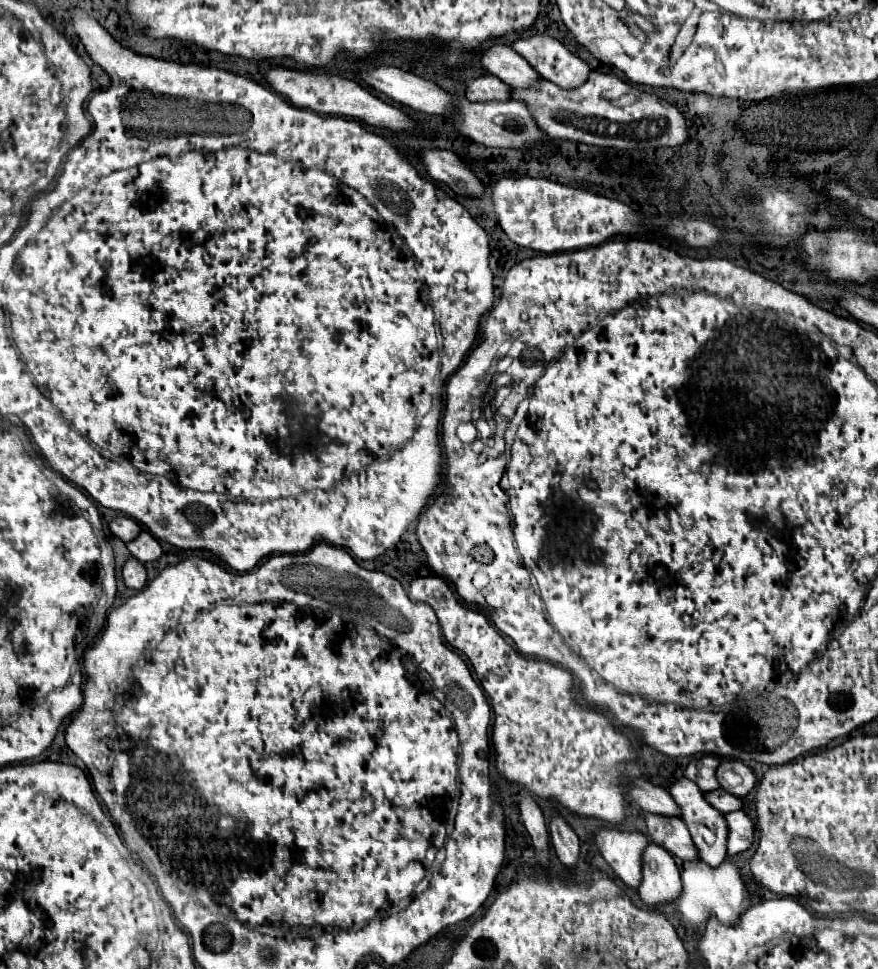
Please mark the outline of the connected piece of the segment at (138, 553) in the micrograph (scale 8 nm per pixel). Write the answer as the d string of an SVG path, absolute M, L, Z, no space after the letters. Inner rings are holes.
M141 531L139 537L135 537L135 541L127 543L127 549L131 551L133 557L137 557L141 563L149 563L149 561L157 561L161 557L161 545L157 543L157 539L147 533Z

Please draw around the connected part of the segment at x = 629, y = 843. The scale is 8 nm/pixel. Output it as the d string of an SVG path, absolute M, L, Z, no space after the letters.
M599 827L595 833L595 843L615 875L619 875L625 885L637 889L641 883L643 847L649 843L647 837L637 829L621 831Z

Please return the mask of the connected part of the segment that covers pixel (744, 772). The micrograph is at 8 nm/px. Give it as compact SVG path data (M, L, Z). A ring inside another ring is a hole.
M723 759L717 767L717 781L725 791L745 797L755 787L755 773L741 761Z

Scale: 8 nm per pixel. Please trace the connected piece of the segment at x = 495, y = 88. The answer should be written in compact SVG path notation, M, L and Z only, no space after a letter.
M481 75L481 77L475 77L467 91L465 91L465 97L469 101L493 101L493 99L499 99L499 101L507 101L509 99L509 85L503 85L503 81L499 81L497 77L493 75Z

